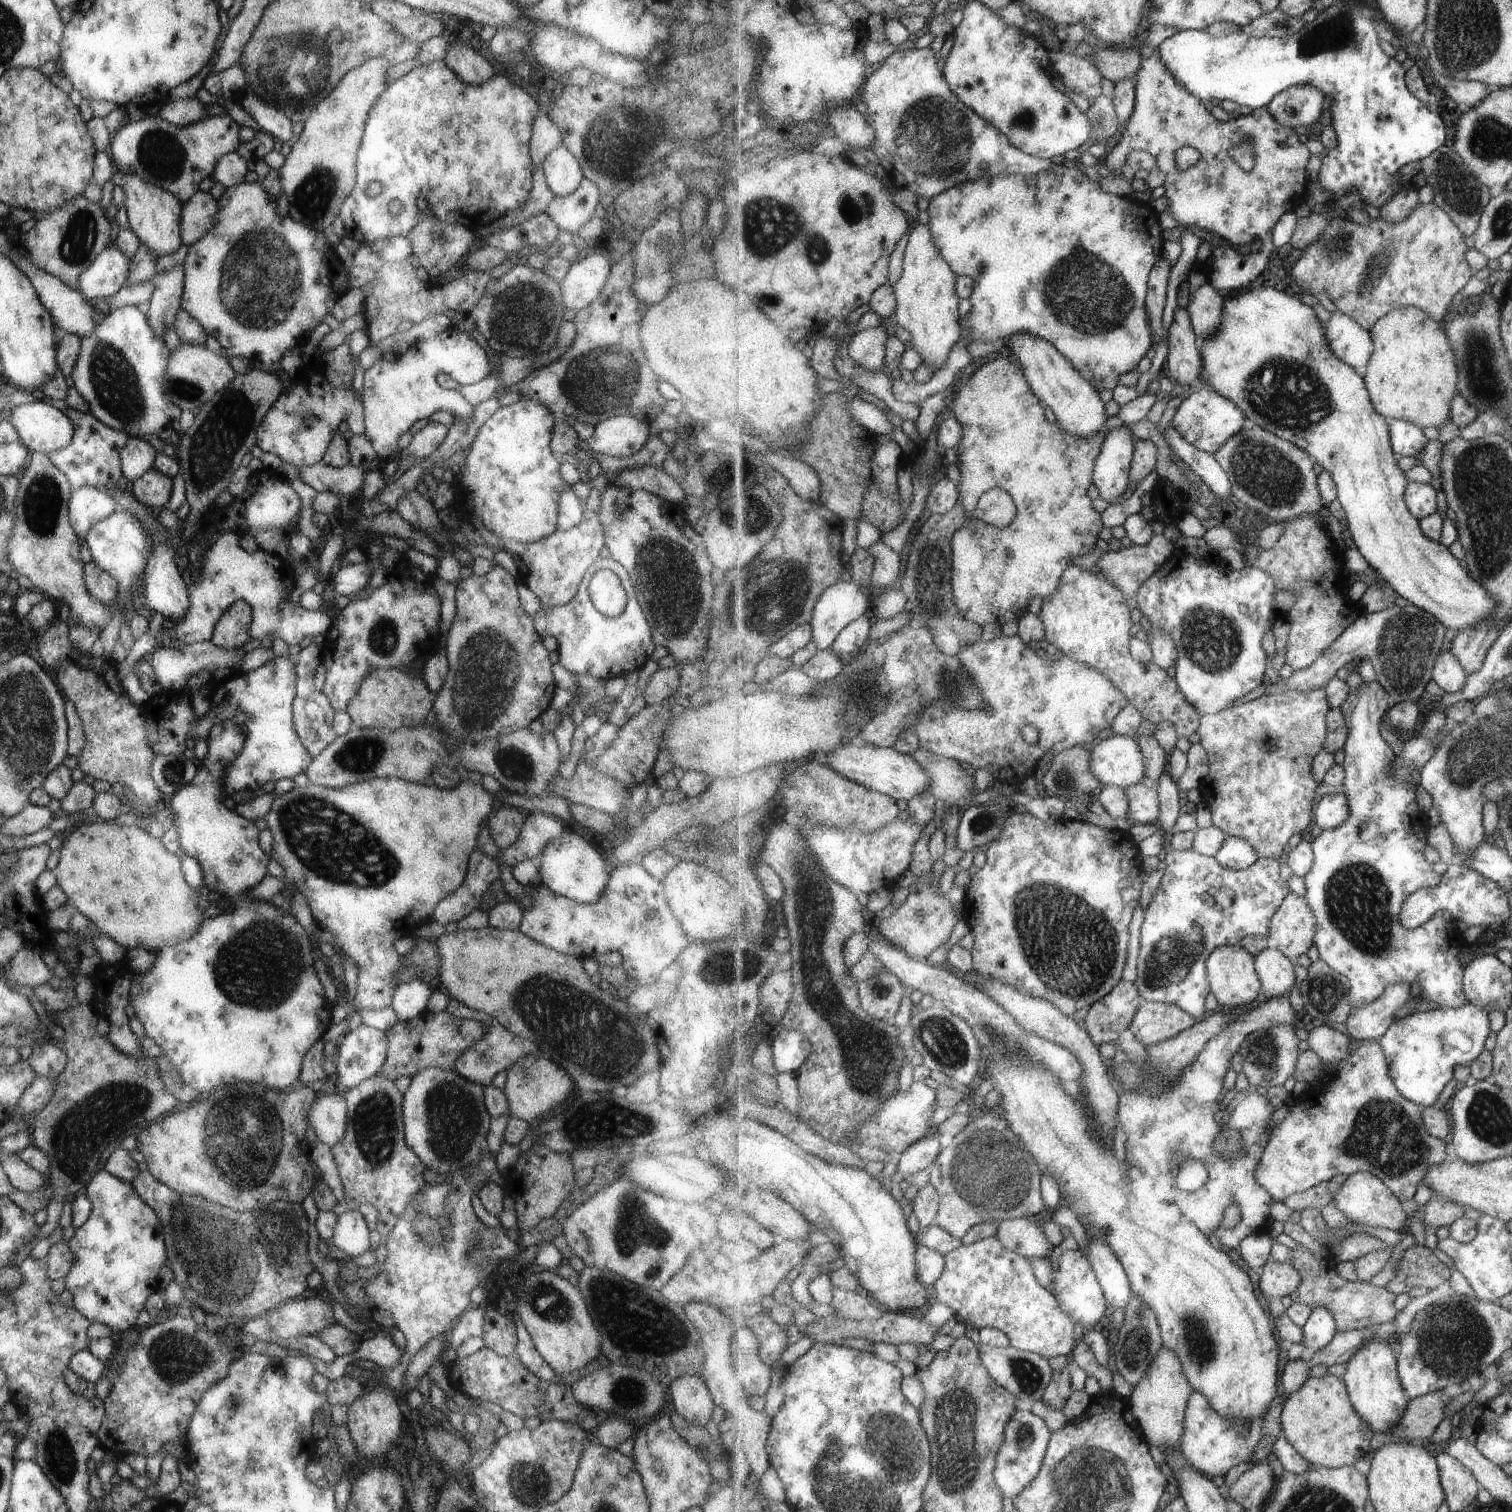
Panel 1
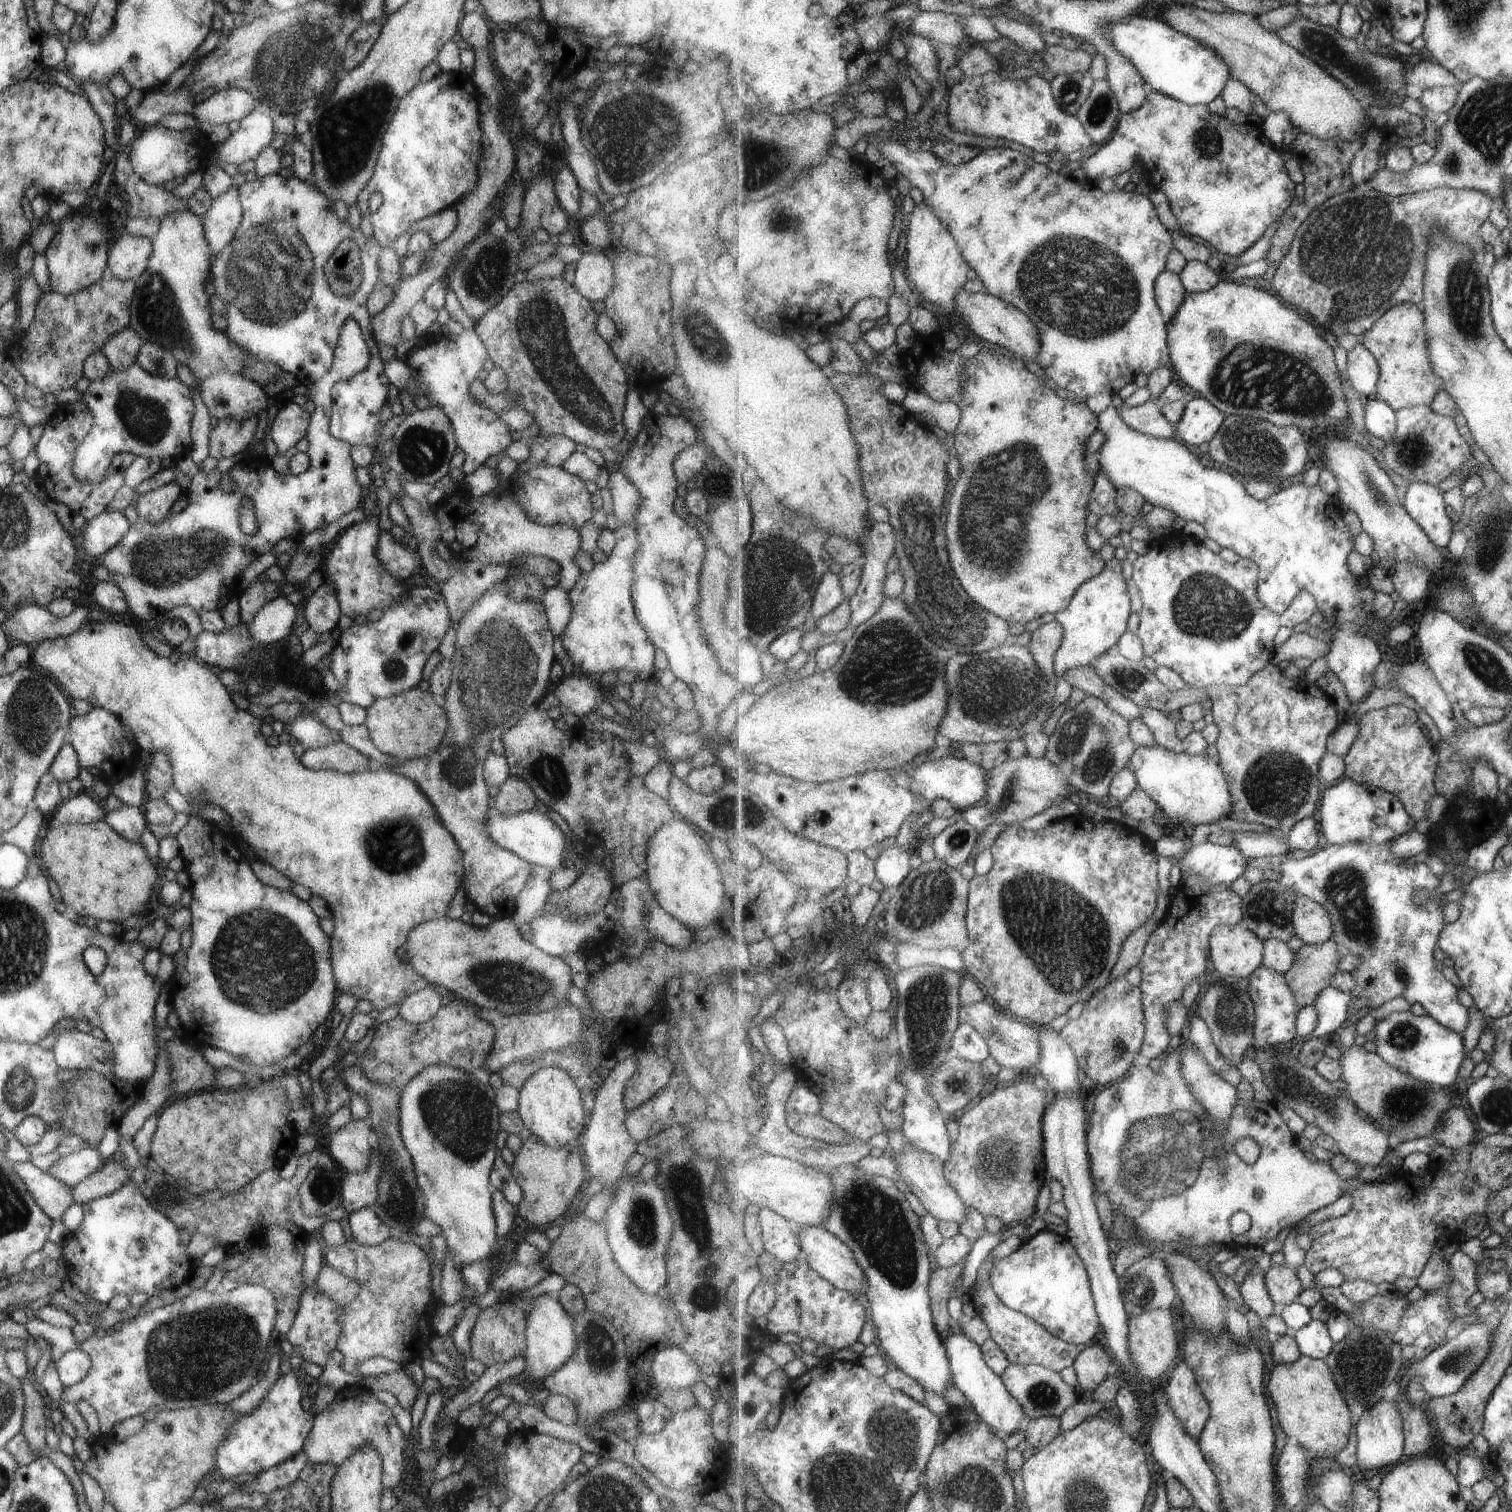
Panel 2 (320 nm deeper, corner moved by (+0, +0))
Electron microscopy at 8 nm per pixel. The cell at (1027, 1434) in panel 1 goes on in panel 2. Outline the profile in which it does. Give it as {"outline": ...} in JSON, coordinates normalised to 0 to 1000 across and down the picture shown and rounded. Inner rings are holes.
{"outline":[[[634,874],[628,878],[628,882],[624,888],[628,897],[631,917],[636,920],[647,936],[654,941],[657,946],[660,946],[662,949],[665,948],[667,950],[669,948],[673,946],[677,940],[679,940],[677,931],[674,926],[667,921],[663,909],[660,909],[651,901],[649,890],[637,880]]]}

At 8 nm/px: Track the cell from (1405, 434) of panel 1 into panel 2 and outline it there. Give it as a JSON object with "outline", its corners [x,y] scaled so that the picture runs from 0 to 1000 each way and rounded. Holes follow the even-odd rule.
{"outline":[[[911,263],[902,265],[901,267],[903,284],[917,293],[921,292],[925,282],[923,271]]]}

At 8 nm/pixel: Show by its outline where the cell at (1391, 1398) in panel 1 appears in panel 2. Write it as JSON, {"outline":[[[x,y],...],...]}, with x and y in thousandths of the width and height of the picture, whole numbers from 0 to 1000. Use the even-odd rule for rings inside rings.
{"outline":[[[913,927],[899,938],[897,942],[898,950],[898,968],[897,972],[912,972],[917,968],[924,968],[928,964],[928,957],[930,954],[927,935],[925,929],[920,927]]]}

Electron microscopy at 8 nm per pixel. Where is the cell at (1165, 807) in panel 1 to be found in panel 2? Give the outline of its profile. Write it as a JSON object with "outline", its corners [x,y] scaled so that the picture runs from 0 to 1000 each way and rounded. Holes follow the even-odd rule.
{"outline":[[[757,468],[755,470],[755,476],[763,483],[765,493],[776,496],[781,495],[782,489],[779,486],[779,480],[774,478],[771,471]]]}

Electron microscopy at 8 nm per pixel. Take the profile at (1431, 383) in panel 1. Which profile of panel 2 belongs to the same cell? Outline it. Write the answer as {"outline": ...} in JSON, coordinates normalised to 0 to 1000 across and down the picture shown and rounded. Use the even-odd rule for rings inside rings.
{"outline":[[[927,200],[919,204],[916,208],[907,216],[905,220],[901,221],[901,228],[909,235],[913,243],[911,253],[911,263],[918,266],[923,272],[928,270],[946,268],[950,273],[961,276],[966,273],[962,263],[955,257],[954,251],[948,245],[946,241],[946,231],[944,224],[943,208],[940,202],[935,200]]]}

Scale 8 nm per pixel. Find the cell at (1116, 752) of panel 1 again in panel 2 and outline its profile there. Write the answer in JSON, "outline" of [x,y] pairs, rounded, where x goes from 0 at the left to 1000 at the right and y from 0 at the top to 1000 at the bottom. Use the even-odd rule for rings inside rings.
{"outline":[[[767,493],[753,494],[745,507],[751,510],[753,521],[759,524],[774,542],[786,542],[790,546],[799,545],[803,547],[804,544],[812,541],[816,536],[812,513],[808,505],[800,499],[787,499],[784,496]]]}

